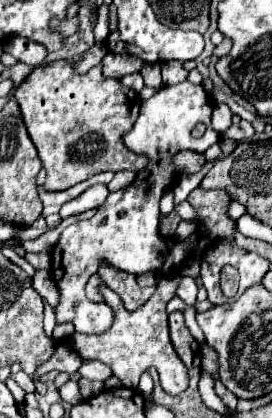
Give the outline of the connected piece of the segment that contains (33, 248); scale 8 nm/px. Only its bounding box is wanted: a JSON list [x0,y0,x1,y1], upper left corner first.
[21,209,95,252]

